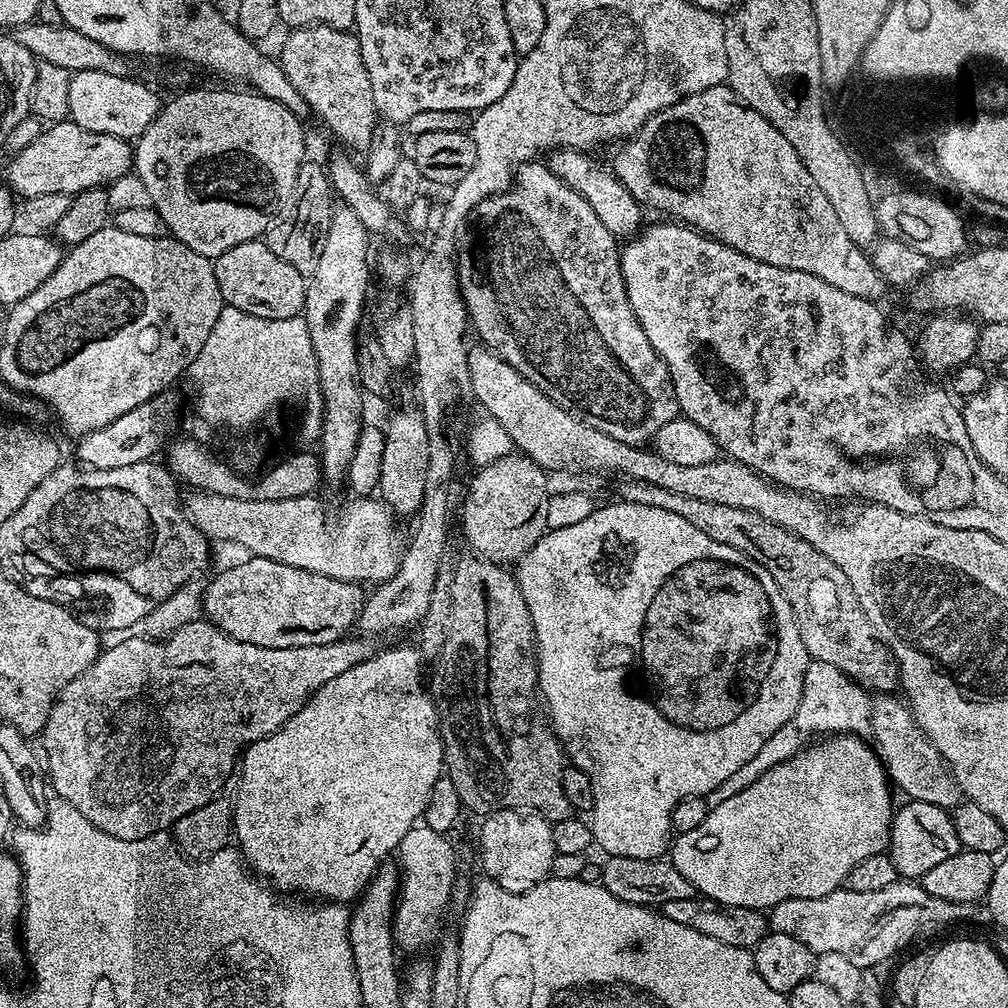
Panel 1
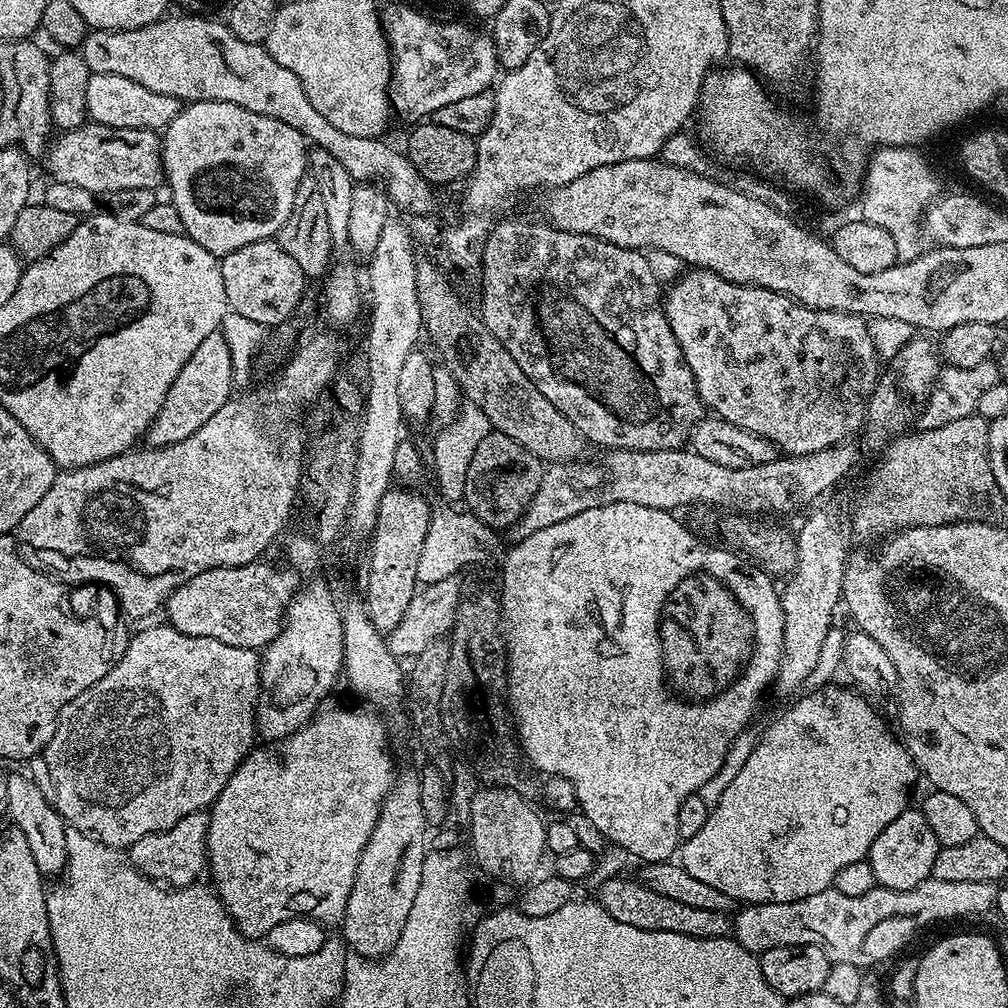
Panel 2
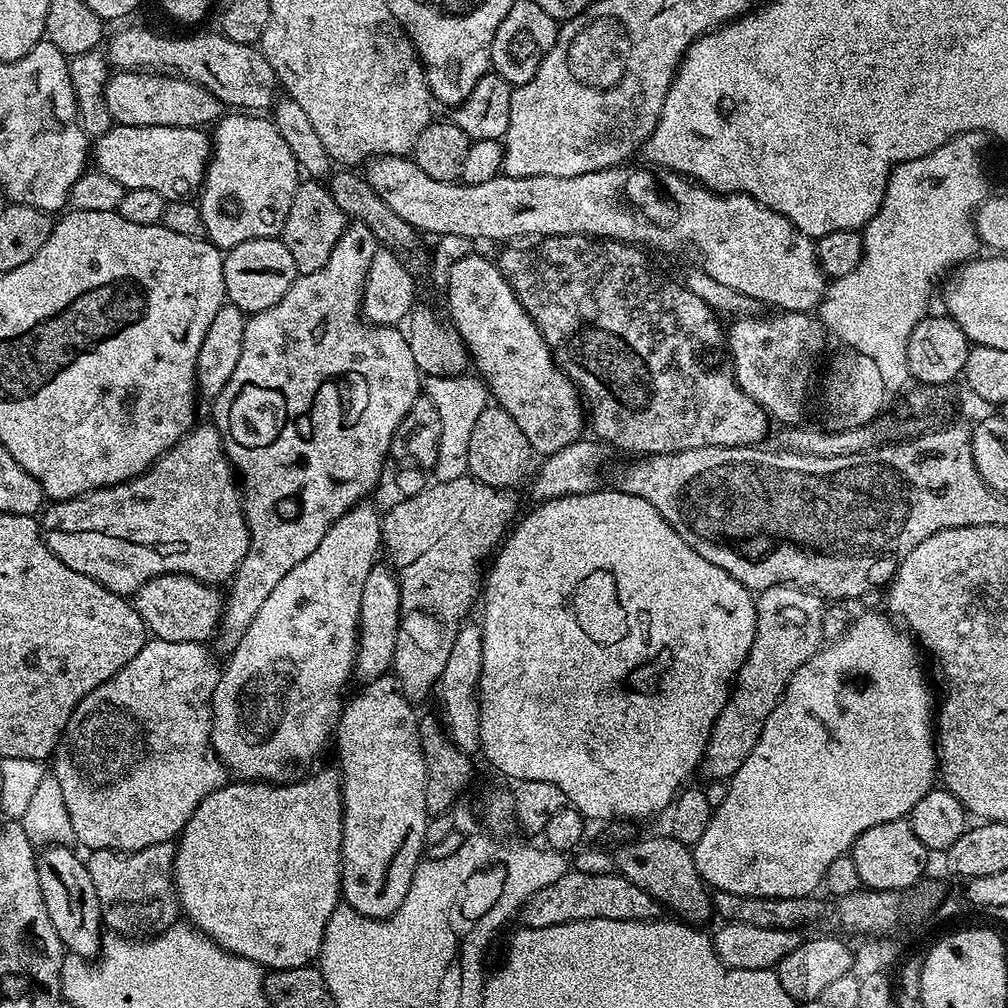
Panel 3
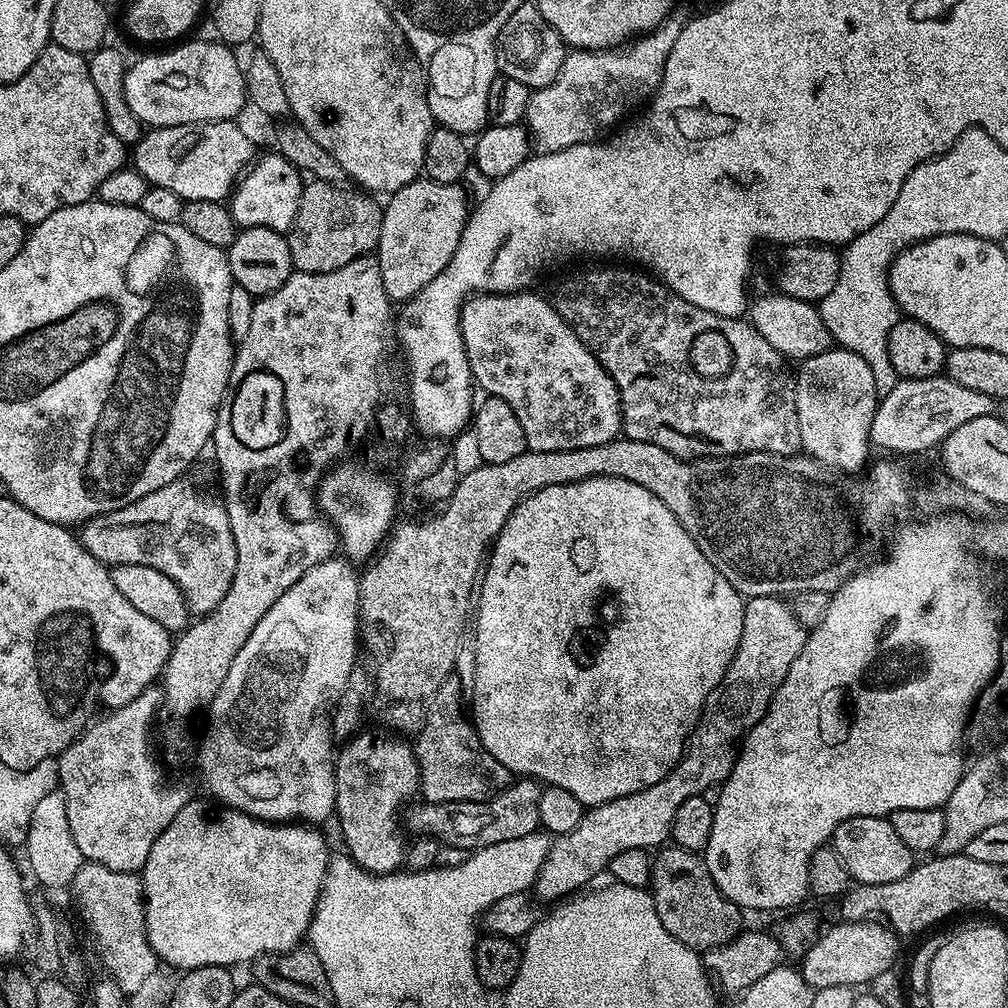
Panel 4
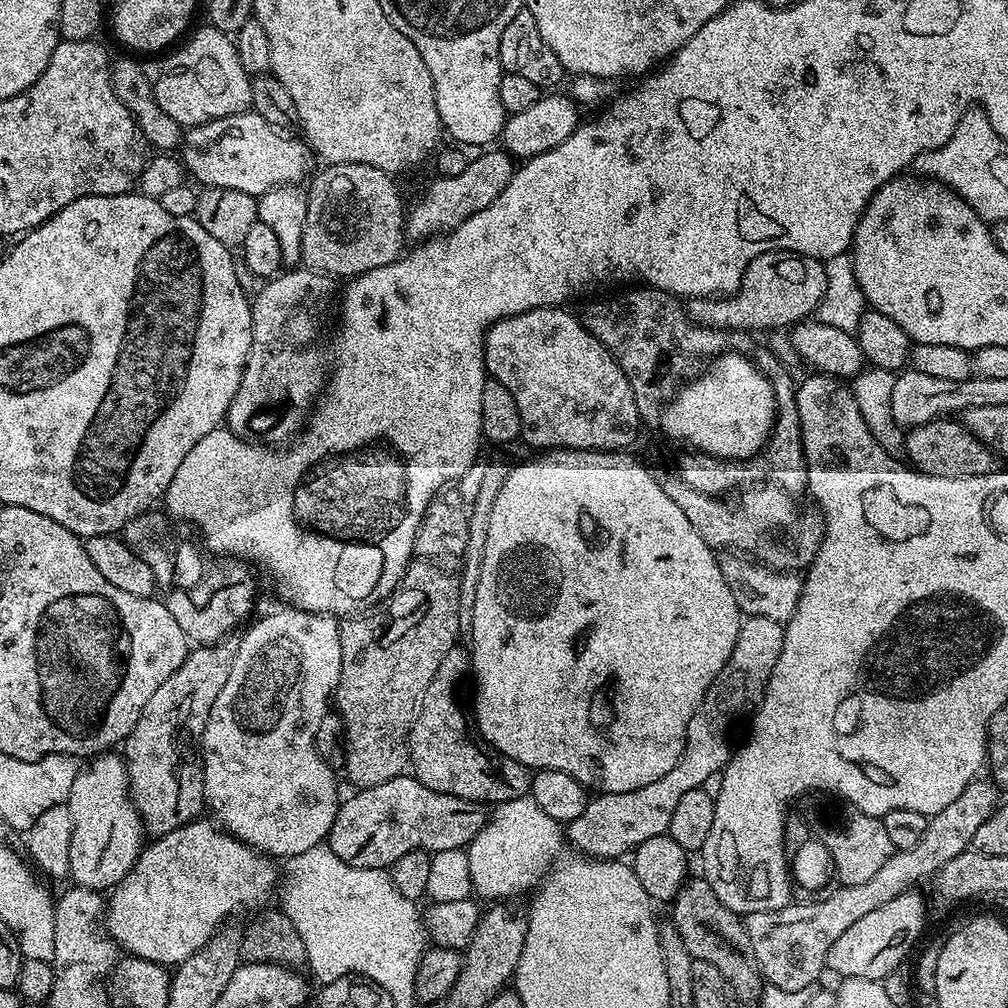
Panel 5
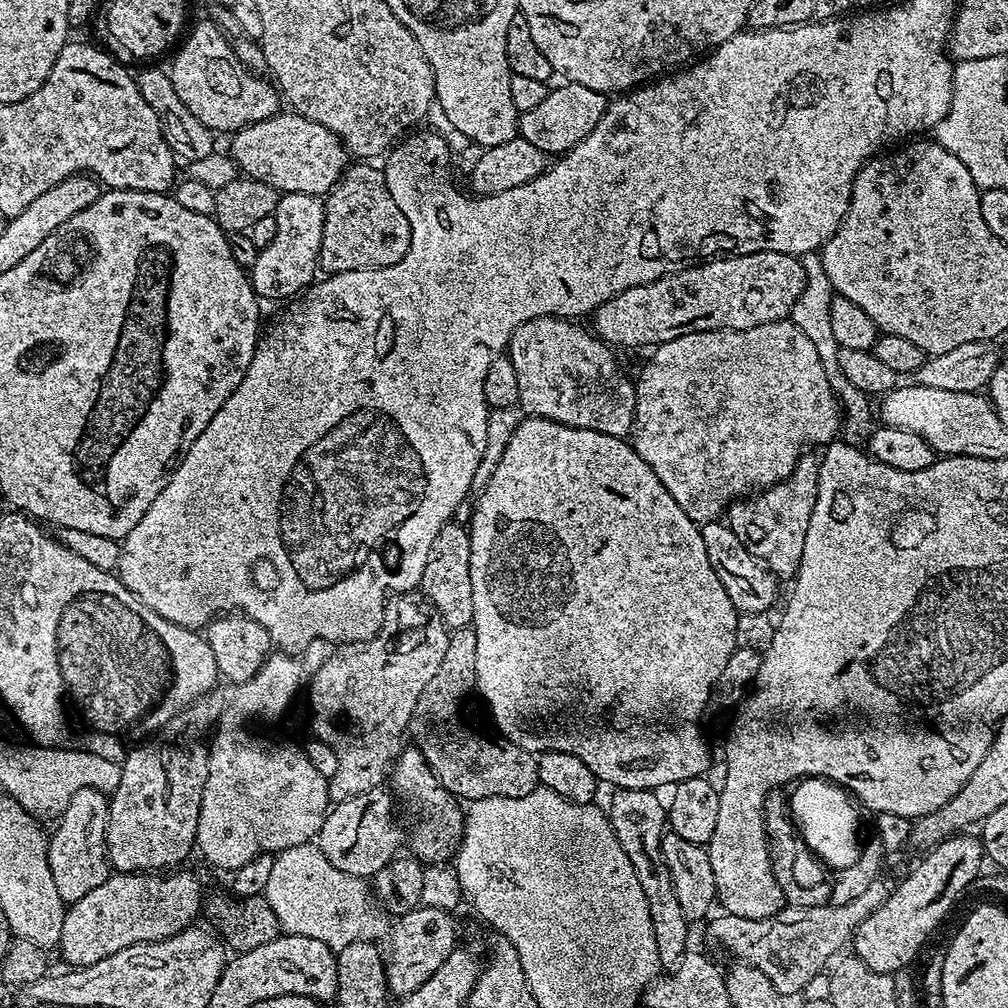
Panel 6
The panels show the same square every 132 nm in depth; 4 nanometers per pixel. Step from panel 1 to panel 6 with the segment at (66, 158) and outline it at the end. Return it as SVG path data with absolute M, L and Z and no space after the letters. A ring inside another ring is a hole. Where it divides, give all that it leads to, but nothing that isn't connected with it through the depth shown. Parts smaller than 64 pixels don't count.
M291 110L281 111L262 122L254 122L250 126L240 129L231 137L231 140L230 155L237 169L247 179L266 182L270 186L274 186L281 194L297 192L323 197L335 188L344 174L344 169L350 164L350 156L344 143L333 132L326 130L326 126L318 126L318 122L310 122L306 117L299 116L298 113Z

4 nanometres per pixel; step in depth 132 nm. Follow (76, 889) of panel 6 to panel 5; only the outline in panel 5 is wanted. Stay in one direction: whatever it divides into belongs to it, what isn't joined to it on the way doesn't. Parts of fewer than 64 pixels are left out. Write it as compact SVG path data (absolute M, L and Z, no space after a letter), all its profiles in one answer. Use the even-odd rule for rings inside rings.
M100 754L91 761L92 764L80 771L74 778L74 786L70 786L66 805L72 815L73 832L70 838L69 870L71 883L77 888L89 888L98 893L111 890L130 874L140 857L140 849L146 843L144 824L140 820L138 810L132 805L132 797L128 791L128 766L116 754Z

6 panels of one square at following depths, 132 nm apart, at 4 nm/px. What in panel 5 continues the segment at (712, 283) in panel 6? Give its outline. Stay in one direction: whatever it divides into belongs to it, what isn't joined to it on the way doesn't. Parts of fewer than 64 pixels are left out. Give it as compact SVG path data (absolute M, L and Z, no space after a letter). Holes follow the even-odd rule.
M767 252L748 263L737 292L731 296L697 296L687 301L686 311L692 321L704 328L745 334L764 332L767 328L788 330L809 319L825 294L826 270L821 261L813 256L799 256L797 252Z

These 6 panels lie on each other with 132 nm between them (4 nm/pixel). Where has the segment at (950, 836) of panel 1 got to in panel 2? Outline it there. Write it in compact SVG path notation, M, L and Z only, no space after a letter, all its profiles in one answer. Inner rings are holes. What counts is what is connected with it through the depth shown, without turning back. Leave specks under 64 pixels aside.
M909 806L904 809L874 842L868 851L867 860L870 868L874 870L876 883L879 887L890 890L914 890L914 886L931 877L934 870L934 858L940 853L938 838L934 838L934 830L926 822L923 811L914 810Z

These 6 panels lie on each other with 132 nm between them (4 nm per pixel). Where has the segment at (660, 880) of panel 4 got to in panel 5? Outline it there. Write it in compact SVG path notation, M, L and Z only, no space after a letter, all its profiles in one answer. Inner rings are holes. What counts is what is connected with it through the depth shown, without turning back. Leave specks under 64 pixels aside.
M689 879L672 901L672 923L695 960L706 960L723 975L739 1003L755 1003L764 989L763 972L746 933L743 919L729 910L713 892L707 879Z

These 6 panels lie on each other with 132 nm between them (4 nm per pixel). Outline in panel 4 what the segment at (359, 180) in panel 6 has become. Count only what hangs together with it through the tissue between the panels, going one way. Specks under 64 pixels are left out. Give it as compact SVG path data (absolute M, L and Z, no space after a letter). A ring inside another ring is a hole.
M318 179L305 183L298 202L298 214L294 214L294 222L286 233L293 269L310 274L326 274L346 266L346 262L354 262L354 258L369 255L380 241L380 227L384 217L381 205L376 205L371 199L375 200L367 191L353 190L348 186L327 184Z

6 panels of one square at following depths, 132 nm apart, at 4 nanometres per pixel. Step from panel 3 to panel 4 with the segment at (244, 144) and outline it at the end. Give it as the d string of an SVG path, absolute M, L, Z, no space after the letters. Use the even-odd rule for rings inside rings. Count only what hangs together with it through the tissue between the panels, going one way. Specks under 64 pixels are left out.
M275 150L269 152L269 156L264 156L261 160L259 157L232 189L230 197L232 217L240 228L266 226L275 232L287 233L294 222L294 214L298 214L298 202L305 181L302 179L300 169L295 168L286 157Z

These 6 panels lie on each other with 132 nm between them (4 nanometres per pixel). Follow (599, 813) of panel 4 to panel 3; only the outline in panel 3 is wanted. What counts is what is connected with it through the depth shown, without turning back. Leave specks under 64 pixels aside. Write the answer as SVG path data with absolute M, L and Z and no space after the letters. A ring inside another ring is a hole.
M779 584L759 593L755 602L754 646L750 646L750 654L736 674L728 701L714 722L708 747L704 750L702 772L712 782L727 781L738 766L750 758L750 750L754 750L762 734L762 726L783 696L790 678L825 643L822 618L826 604L815 592L798 588L795 584Z

